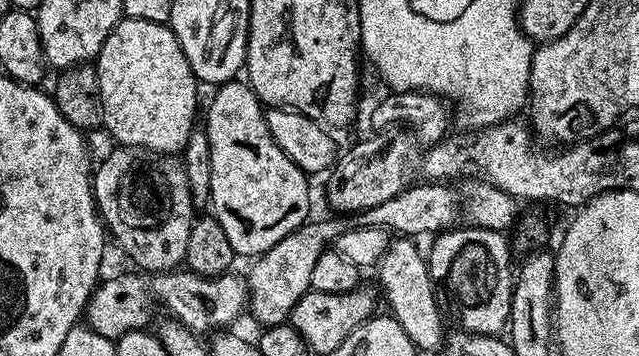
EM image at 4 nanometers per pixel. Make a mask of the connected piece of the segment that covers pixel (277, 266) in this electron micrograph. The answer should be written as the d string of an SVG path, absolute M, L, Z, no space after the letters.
M427 180L421 183L425 184L411 184L395 198L365 211L348 213L346 216L330 216L331 218L325 220L306 221L291 235L277 242L271 250L262 253L252 263L254 265L245 280L250 314L252 312L254 318L265 328L286 323L295 303L305 292L310 291L311 273L319 255L347 230L383 228L403 236L418 238L421 234L433 236L454 227L461 216L461 198L458 191L456 194L452 185L443 182Z

